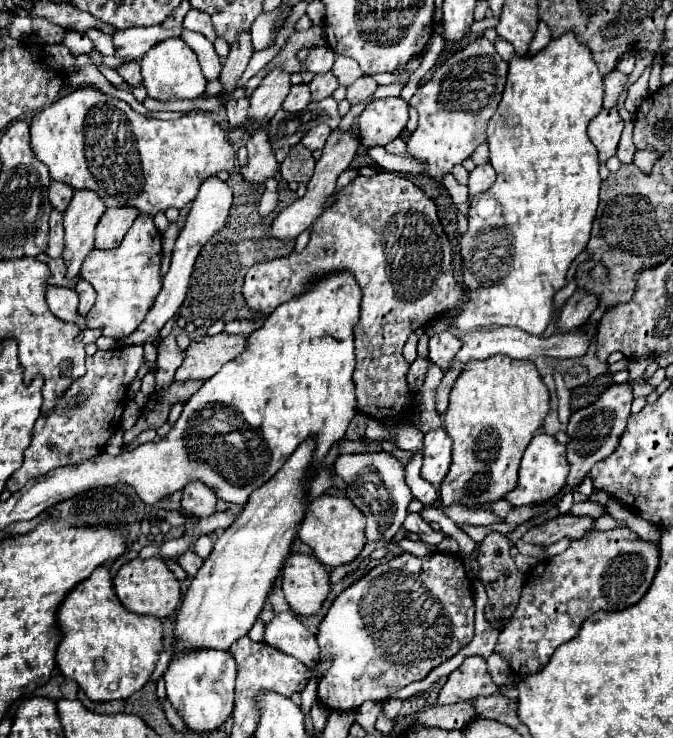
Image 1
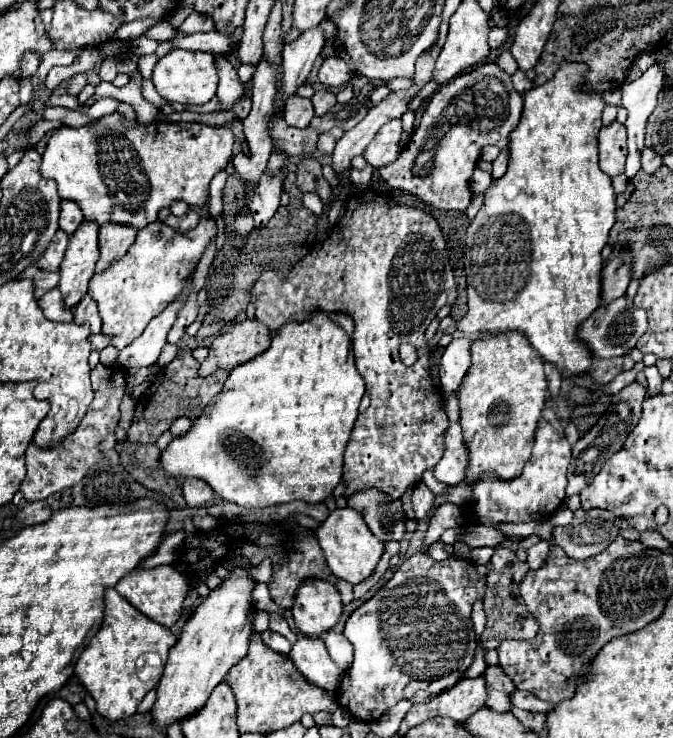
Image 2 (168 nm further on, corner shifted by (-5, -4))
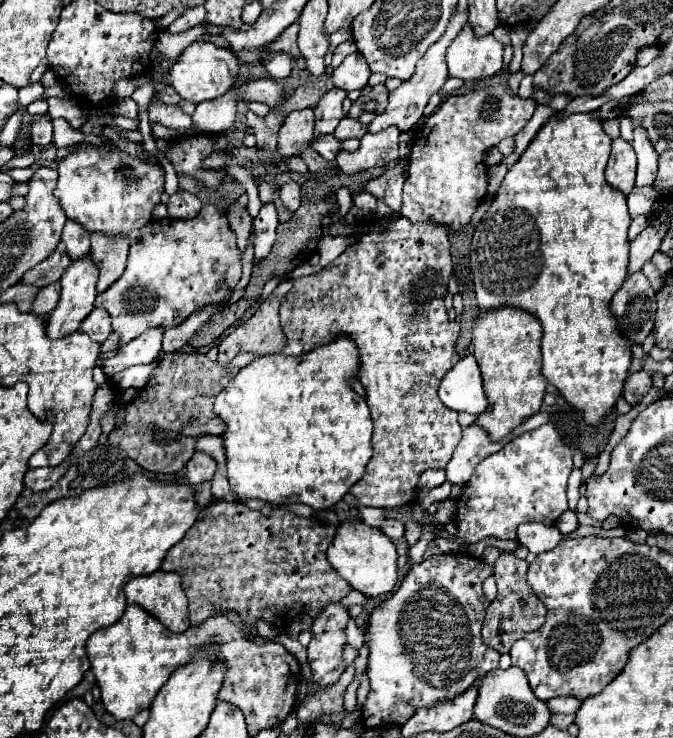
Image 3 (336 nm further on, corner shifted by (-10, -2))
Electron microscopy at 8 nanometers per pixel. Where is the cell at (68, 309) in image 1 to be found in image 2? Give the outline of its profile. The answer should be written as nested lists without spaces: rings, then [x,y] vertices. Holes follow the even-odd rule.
[[[57,288],[45,292],[41,298],[39,298],[39,306],[43,310],[43,314],[49,318],[49,320],[55,320],[55,322],[71,322],[73,320],[73,310],[65,308],[63,304],[63,296]]]

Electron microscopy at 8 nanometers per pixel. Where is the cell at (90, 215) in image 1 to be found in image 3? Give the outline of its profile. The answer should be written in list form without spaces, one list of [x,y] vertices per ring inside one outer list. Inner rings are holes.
[[[90,254],[80,260],[72,260],[60,278],[62,298],[48,314],[48,336],[62,338],[80,328],[80,322],[92,312],[96,298],[98,266]]]

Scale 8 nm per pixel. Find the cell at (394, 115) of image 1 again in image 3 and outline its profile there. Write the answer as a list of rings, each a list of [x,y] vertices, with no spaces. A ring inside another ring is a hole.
[[[390,126],[378,134],[366,134],[360,142],[360,148],[352,154],[340,152],[336,156],[336,162],[344,174],[354,174],[364,168],[384,166],[392,160],[398,160],[398,138],[400,130],[396,126]]]

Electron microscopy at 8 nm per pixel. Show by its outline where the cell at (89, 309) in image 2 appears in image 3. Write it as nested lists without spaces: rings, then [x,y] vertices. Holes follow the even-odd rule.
[[[94,308],[84,320],[80,330],[84,330],[90,338],[94,338],[96,342],[104,342],[108,338],[108,334],[112,332],[110,326],[110,314],[104,308]]]

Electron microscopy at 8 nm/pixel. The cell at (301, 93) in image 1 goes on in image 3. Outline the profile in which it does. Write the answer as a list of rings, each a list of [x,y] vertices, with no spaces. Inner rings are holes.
[[[314,108],[290,112],[278,132],[276,152],[284,158],[300,154],[314,136]]]

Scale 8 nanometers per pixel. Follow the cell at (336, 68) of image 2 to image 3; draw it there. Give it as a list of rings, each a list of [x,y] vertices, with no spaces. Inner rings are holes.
[[[350,54],[344,58],[344,62],[332,70],[332,82],[336,88],[344,88],[344,90],[362,90],[368,84],[370,78],[370,70],[368,64],[364,62],[364,58],[360,58],[360,54]]]

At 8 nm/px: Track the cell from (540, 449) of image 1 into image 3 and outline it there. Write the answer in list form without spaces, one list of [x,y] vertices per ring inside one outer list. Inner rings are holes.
[[[546,422],[510,440],[500,452],[484,458],[462,488],[456,510],[458,536],[464,542],[478,542],[486,536],[510,540],[516,538],[516,526],[522,522],[554,524],[568,508],[566,486],[570,470],[572,452],[558,434],[554,422]]]

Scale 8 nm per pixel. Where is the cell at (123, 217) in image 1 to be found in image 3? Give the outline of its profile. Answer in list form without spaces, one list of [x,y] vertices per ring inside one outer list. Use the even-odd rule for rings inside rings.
[[[92,234],[92,258],[100,268],[100,278],[98,278],[98,292],[104,292],[120,274],[124,272],[126,258],[128,258],[128,246],[130,240],[128,236],[122,238],[112,238],[108,234]]]

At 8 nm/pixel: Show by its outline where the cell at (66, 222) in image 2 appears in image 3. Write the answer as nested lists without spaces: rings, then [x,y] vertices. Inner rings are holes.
[[[66,220],[64,230],[62,230],[62,242],[66,244],[68,256],[72,260],[82,258],[84,254],[90,252],[90,234],[88,230],[84,230],[84,226],[80,226],[78,222]]]

